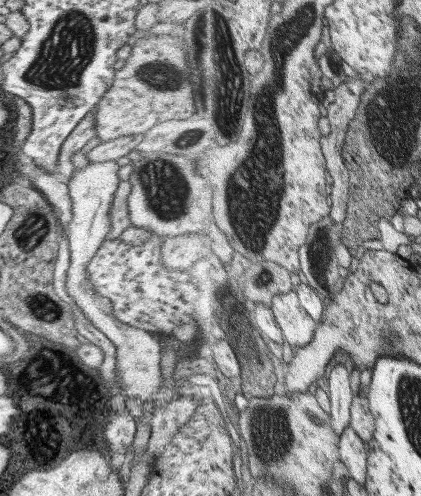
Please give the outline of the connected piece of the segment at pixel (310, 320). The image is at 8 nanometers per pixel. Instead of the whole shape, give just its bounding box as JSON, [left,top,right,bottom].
[270,291,318,348]

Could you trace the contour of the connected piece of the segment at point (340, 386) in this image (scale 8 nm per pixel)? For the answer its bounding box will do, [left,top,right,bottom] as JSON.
[328,365,356,436]

